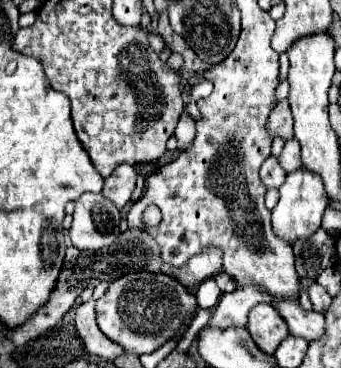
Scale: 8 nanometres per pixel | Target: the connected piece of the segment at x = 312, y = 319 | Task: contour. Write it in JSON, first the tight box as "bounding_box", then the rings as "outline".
{"bounding_box":[272,301,324,341],"outline":[[[272,301],[272,305],[286,321],[292,335],[312,341],[324,333],[324,317],[316,311],[304,311],[300,301]]]}

